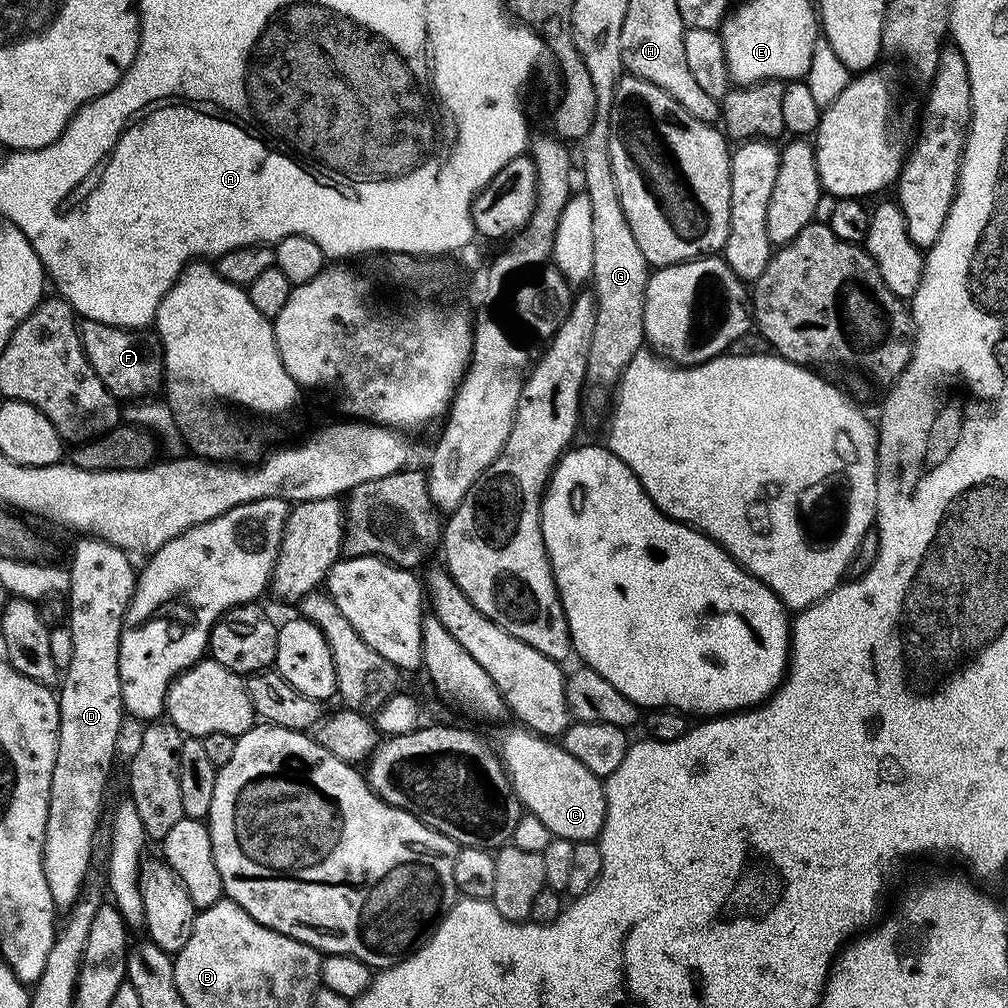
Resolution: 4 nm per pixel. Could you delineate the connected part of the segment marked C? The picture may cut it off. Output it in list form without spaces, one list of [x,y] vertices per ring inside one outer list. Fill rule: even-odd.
[[[548,742],[544,748],[544,764],[516,764],[510,779],[523,807],[536,815],[553,837],[573,842],[595,841],[599,837],[608,806],[601,777],[595,776],[578,758],[563,747]]]

